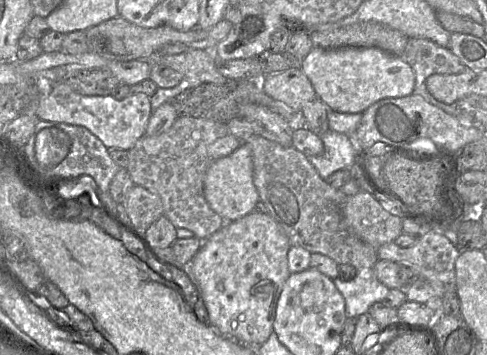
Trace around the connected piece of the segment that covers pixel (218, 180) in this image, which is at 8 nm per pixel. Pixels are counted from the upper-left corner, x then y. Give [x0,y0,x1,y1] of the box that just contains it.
[203,143,260,222]

